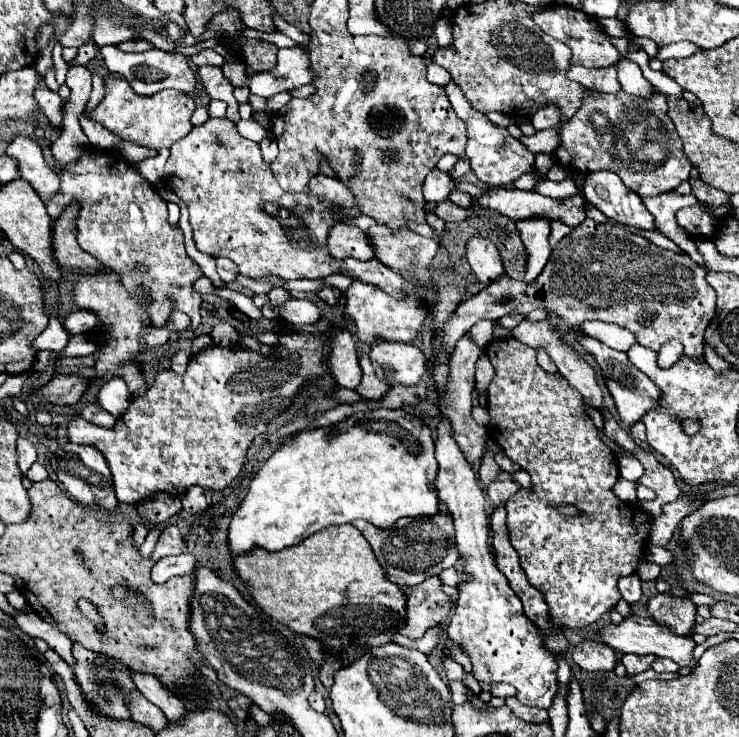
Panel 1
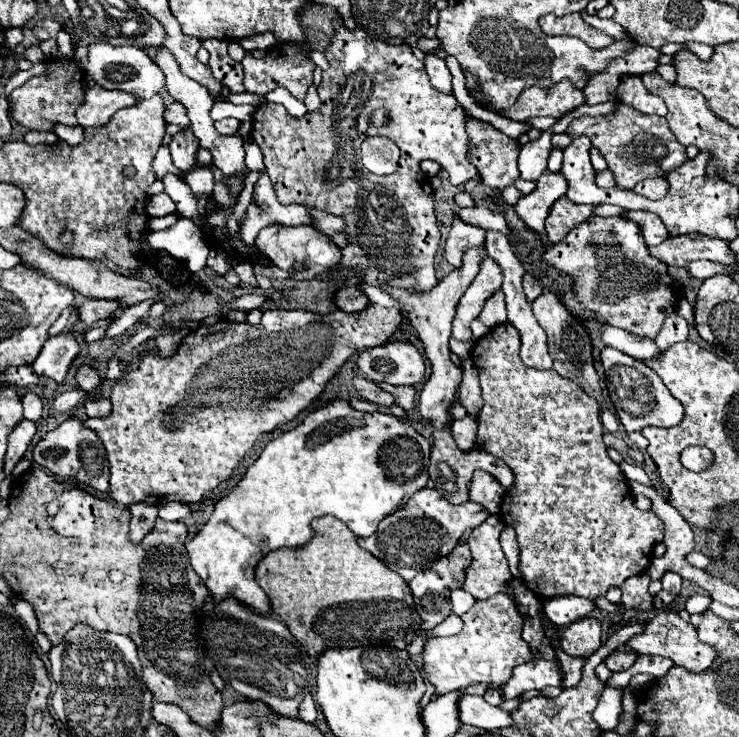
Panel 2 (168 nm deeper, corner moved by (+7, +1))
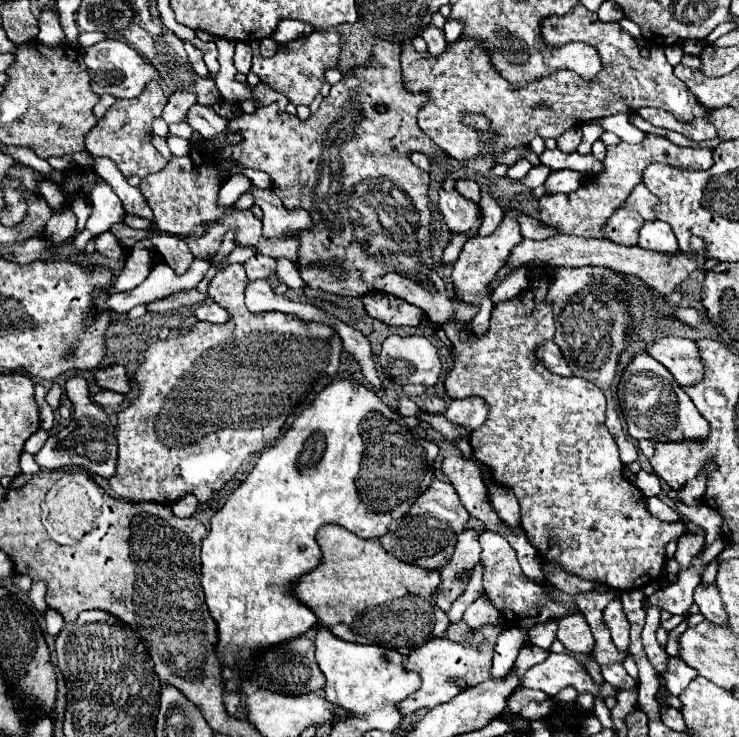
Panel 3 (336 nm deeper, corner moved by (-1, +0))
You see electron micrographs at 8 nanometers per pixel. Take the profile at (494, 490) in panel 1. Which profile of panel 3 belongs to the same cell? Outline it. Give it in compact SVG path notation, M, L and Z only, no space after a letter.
M434 478L428 490L422 496L418 496L418 500L412 504L408 514L390 524L388 534L382 536L380 542L392 556L400 560L408 564L424 566L428 570L436 570L446 566L448 560L452 558L456 536L460 534L460 530L466 528L468 520L470 520L470 514L462 506L452 484L446 480Z

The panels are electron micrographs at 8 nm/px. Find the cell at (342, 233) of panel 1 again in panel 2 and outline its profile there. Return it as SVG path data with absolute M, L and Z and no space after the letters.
M270 225L264 227L260 231L260 235L256 237L256 247L270 257L272 263L276 263L282 269L290 269L294 265L294 261L304 263L306 271L304 273L294 273L294 279L312 279L318 273L334 267L340 263L340 247L332 243L332 239L328 239L324 233L320 233L318 229L312 229L312 225L300 225L300 227L282 227L282 225Z

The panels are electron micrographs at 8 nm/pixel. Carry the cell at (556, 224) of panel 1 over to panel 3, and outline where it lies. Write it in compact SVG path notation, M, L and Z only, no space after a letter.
M648 134L648 138L638 146L620 142L618 146L608 146L604 158L604 170L594 174L594 180L586 178L584 184L581 184L577 190L567 194L544 194L538 202L540 220L548 226L554 226L562 234L574 234L582 238L604 238L602 234L604 222L608 222L608 218L628 200L634 186L642 182L644 168L650 166L652 162L662 162L682 170L708 170L714 164L712 150L682 148L658 134Z

